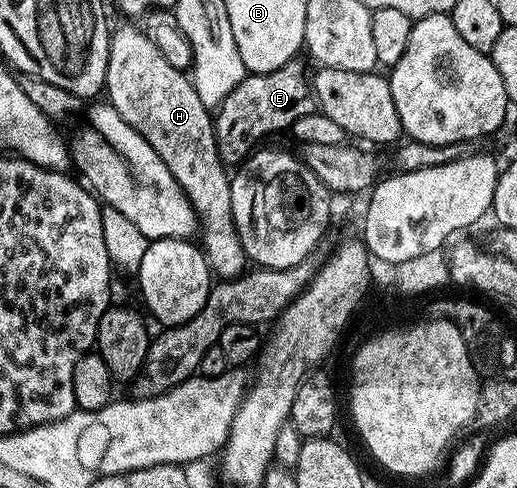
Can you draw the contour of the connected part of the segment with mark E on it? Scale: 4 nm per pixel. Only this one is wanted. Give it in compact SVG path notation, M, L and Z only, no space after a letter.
M296 59L285 63L285 67L277 67L277 71L269 71L268 73L253 73L243 78L241 83L237 83L237 87L233 87L233 91L229 91L229 95L221 102L218 107L217 112L214 114L213 120L215 123L215 138L217 139L217 147L219 148L219 158L223 160L223 164L228 167L235 167L240 164L258 146L260 143L258 141L263 141L266 137L271 137L274 133L279 133L284 129L284 131L290 130L291 125L296 123L297 119L301 119L302 116L307 116L310 113L316 112L317 106L315 103L315 94L311 92L311 82L309 80L309 69L301 63L302 60Z

